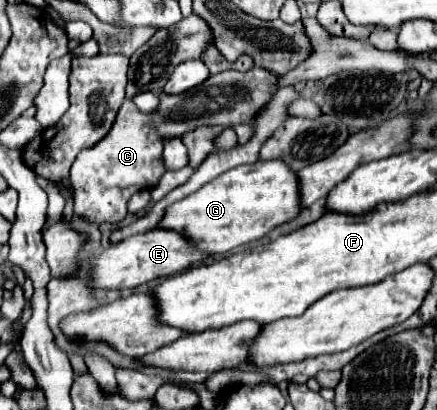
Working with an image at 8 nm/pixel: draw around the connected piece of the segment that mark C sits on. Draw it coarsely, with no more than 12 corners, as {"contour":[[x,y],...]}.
{"contour":[[229,69],[155,113],[125,101],[71,165],[75,213],[121,223],[167,171],[163,137],[249,123],[277,91]]}

